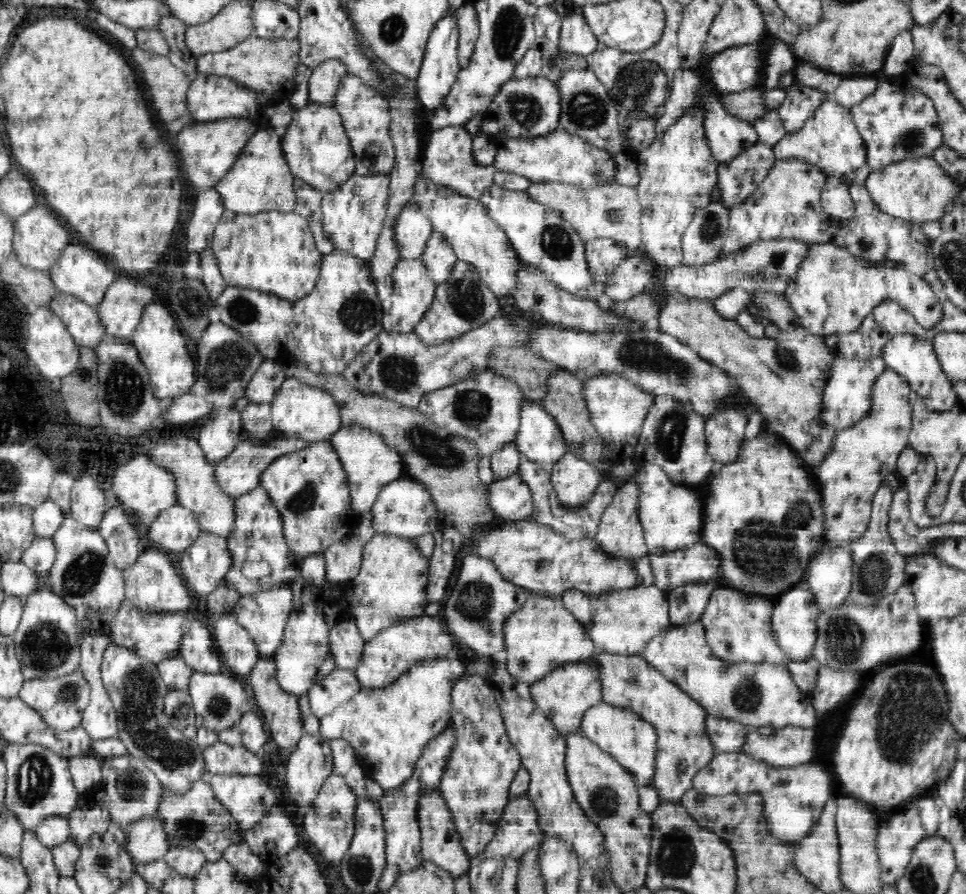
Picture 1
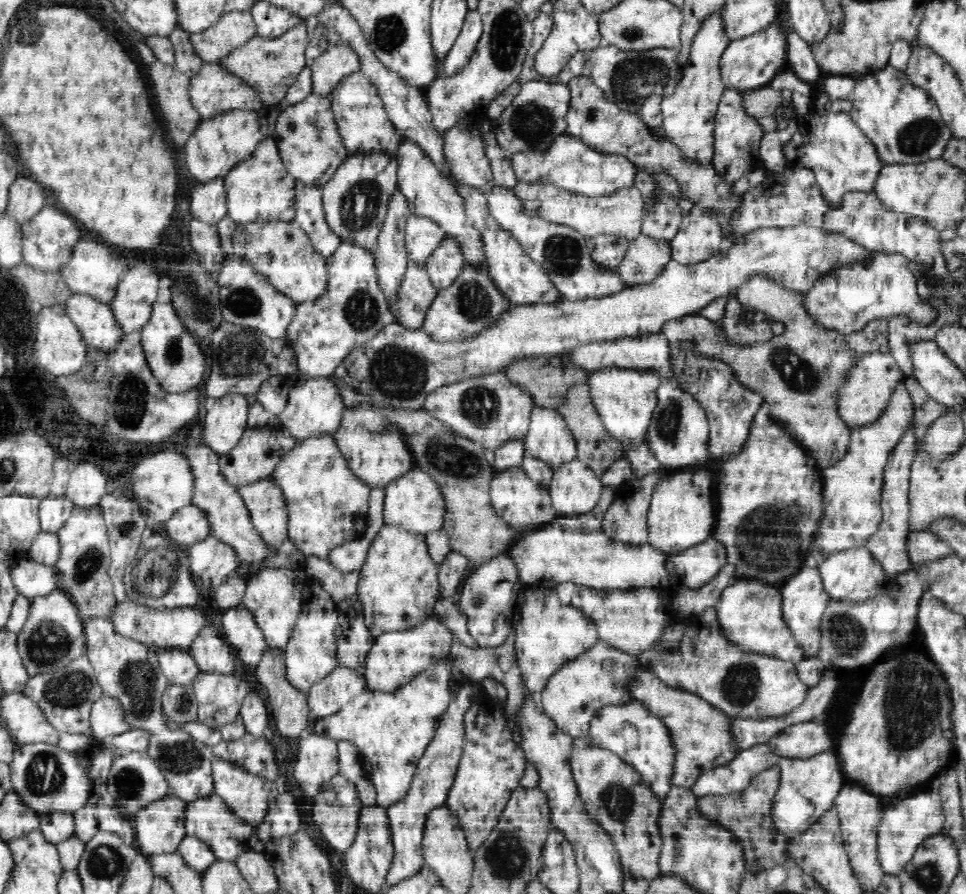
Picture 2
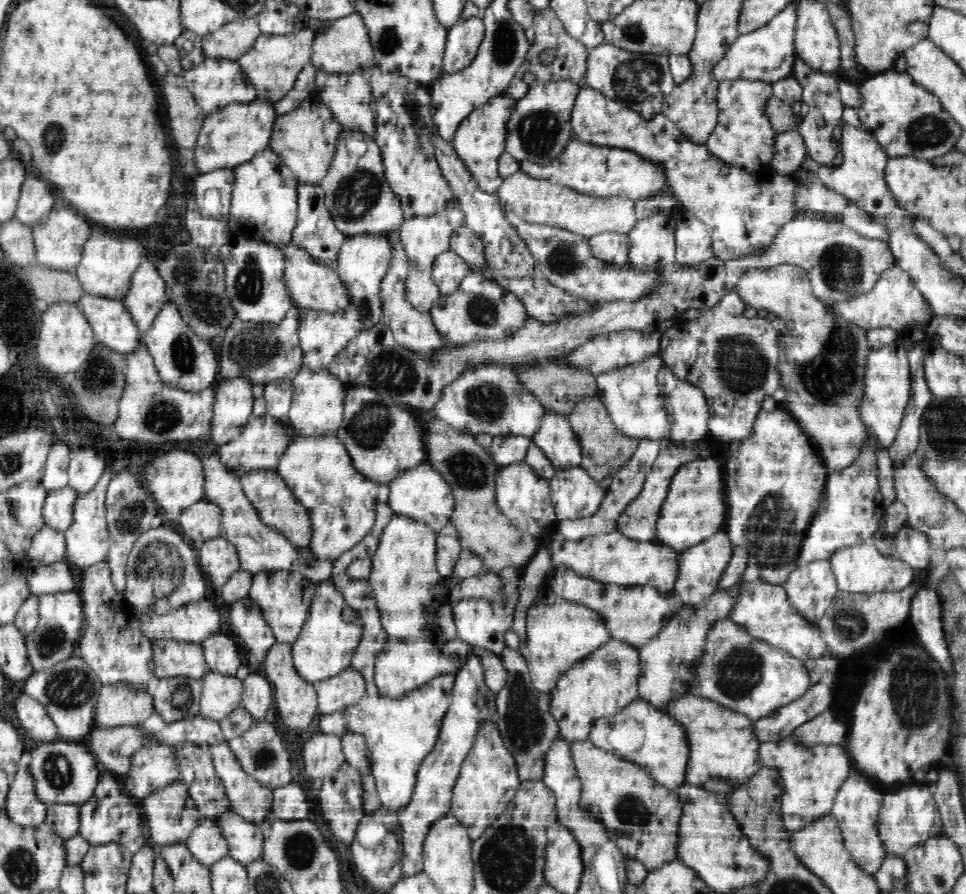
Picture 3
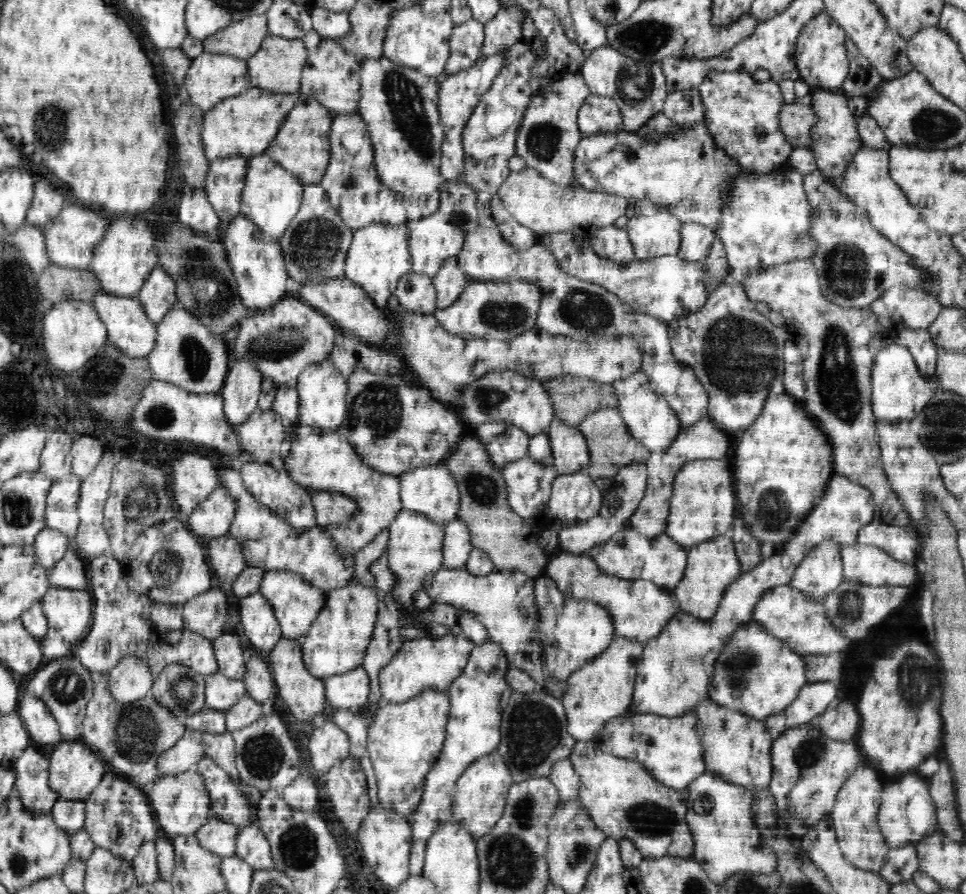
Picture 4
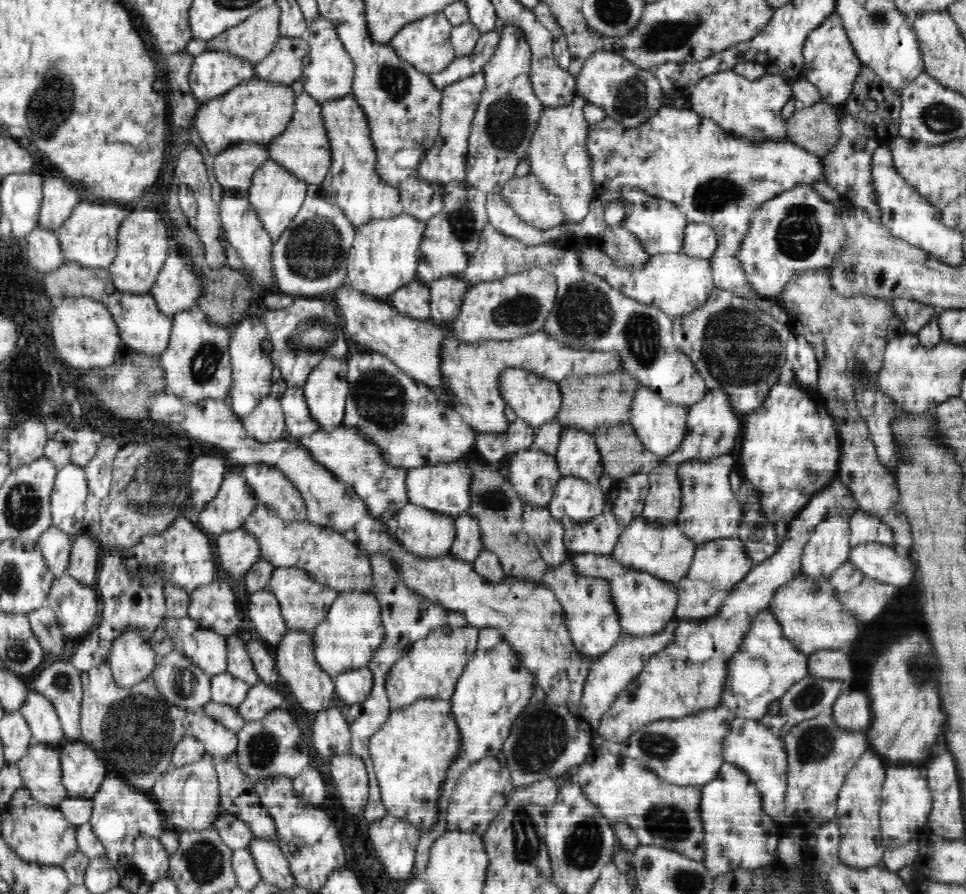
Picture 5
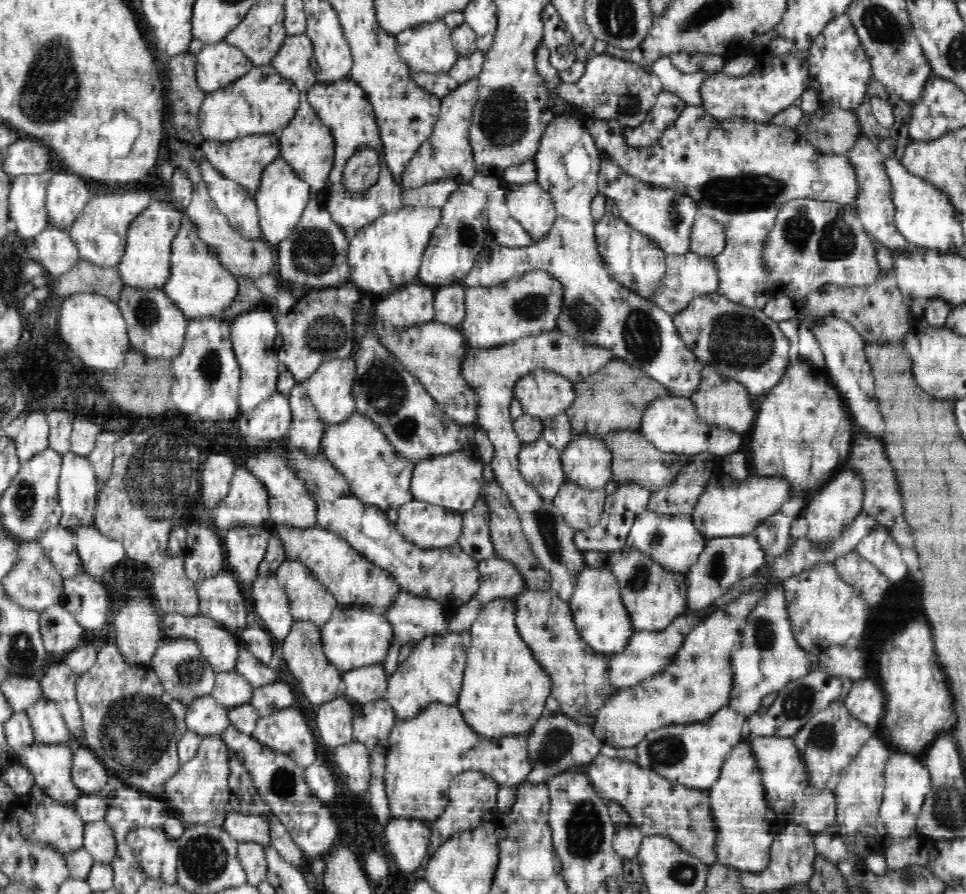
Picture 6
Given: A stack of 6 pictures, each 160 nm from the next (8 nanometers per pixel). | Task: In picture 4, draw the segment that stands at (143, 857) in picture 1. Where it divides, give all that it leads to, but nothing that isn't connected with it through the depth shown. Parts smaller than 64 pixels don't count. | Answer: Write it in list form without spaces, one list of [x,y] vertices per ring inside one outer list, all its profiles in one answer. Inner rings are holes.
[[[196,768],[180,774],[162,775],[158,782],[150,786],[150,792],[145,793],[150,798],[150,805],[154,808],[154,812],[158,812],[159,828],[166,830],[166,834],[172,838],[195,835],[197,830],[213,817],[205,778]]]

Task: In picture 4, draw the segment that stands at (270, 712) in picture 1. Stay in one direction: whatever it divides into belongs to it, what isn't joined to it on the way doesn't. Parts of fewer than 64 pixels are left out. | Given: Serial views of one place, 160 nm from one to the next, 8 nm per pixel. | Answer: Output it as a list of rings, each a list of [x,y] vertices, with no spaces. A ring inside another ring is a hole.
[[[282,637],[278,644],[271,650],[269,658],[270,662],[272,662],[270,666],[272,666],[272,674],[274,674],[273,681],[275,682],[275,686],[278,686],[278,692],[280,692],[282,700],[290,708],[292,716],[296,716],[301,722],[308,722],[316,714],[324,712],[327,698],[325,698],[325,682],[320,678],[314,677],[306,669],[301,645],[301,640]]]

